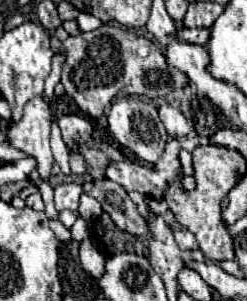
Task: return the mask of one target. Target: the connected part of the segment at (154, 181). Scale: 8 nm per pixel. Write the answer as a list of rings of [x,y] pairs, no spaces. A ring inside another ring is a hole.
[[[199,135],[193,137],[192,140],[188,140],[188,138],[180,138],[180,140],[168,138],[166,150],[154,166],[138,164],[138,162],[132,162],[132,160],[120,160],[120,162],[110,160],[110,164],[106,166],[106,178],[118,182],[126,192],[138,190],[140,194],[158,200],[158,198],[162,198],[168,182],[172,182],[172,178],[176,176],[180,148],[186,148],[186,150],[192,152],[196,146],[208,144],[209,138]]]

